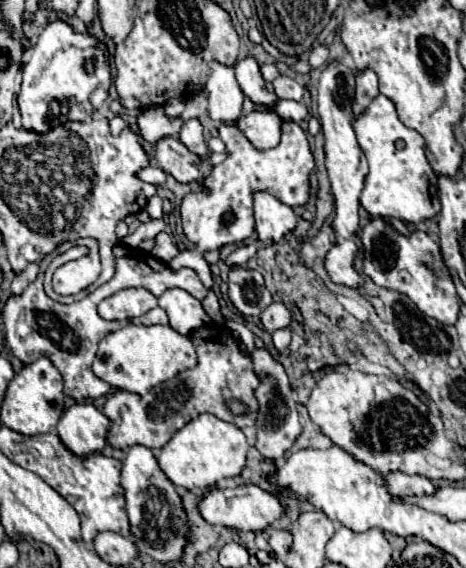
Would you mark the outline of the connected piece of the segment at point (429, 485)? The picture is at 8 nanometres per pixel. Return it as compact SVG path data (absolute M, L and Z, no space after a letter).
M392 471L382 477L384 477L384 487L392 495L426 495L426 493L434 493L436 489L430 479L420 475L406 475L402 471Z

